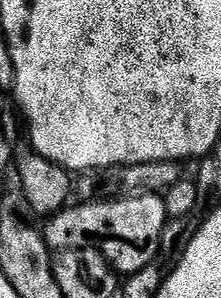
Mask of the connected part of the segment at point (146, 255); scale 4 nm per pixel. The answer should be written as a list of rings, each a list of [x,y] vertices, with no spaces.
[[[160,194],[113,198],[110,202],[78,202],[67,205],[47,221],[50,223],[44,226],[44,237],[54,252],[91,246],[109,260],[119,275],[129,276],[158,255],[160,236],[167,221],[166,198]]]

